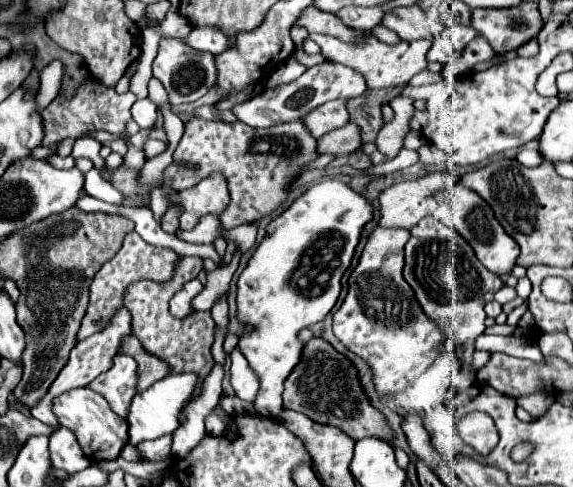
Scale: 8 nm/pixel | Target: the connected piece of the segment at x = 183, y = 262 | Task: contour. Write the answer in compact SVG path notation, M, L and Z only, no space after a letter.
M179 256L171 280L167 282L139 280L129 284L125 290L125 308L131 312L131 332L143 344L143 348L147 348L147 352L153 356L163 358L169 364L171 374L195 372L199 376L197 392L191 396L189 402L193 402L201 394L201 384L205 382L215 364L211 356L211 346L215 340L215 322L211 318L211 312L193 312L185 318L175 318L169 312L169 300L185 282L197 278L201 268L203 268L203 258Z

